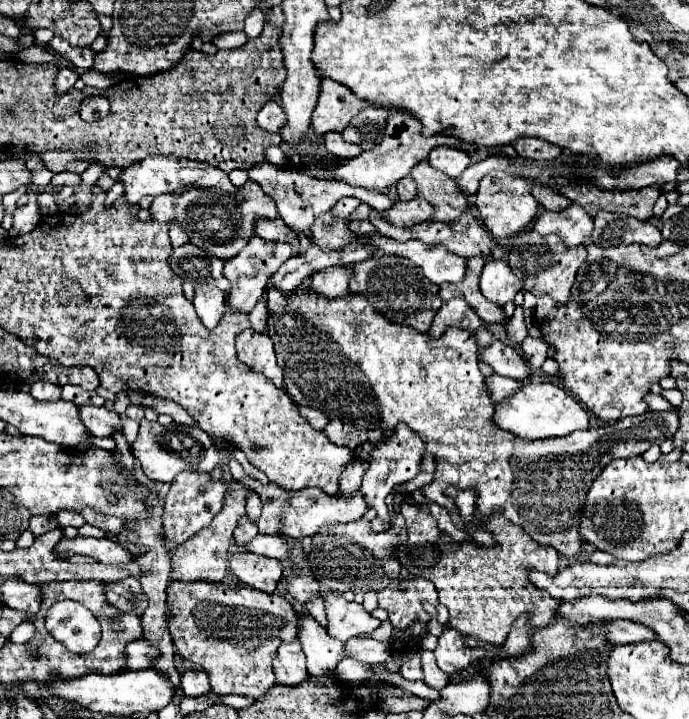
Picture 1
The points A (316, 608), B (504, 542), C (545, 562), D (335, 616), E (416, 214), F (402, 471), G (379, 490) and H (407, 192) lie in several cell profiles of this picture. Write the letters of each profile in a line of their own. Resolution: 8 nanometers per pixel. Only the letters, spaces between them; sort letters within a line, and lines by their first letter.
A
B C
D
E
F G
H

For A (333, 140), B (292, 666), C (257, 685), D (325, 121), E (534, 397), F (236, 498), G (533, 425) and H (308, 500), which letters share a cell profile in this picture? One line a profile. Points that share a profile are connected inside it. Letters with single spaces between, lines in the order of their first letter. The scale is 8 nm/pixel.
A
B
C
D
E G
F
H

